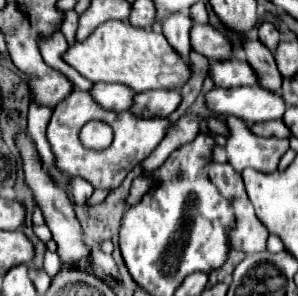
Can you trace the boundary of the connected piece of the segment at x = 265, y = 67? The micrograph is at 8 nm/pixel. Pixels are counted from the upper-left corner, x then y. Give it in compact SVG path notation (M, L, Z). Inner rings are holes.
M254 34L244 42L244 50L248 56L248 64L252 66L252 70L258 76L258 86L266 88L270 92L280 92L282 76L276 68L272 52L268 48L264 48L264 44L260 44L260 40Z

